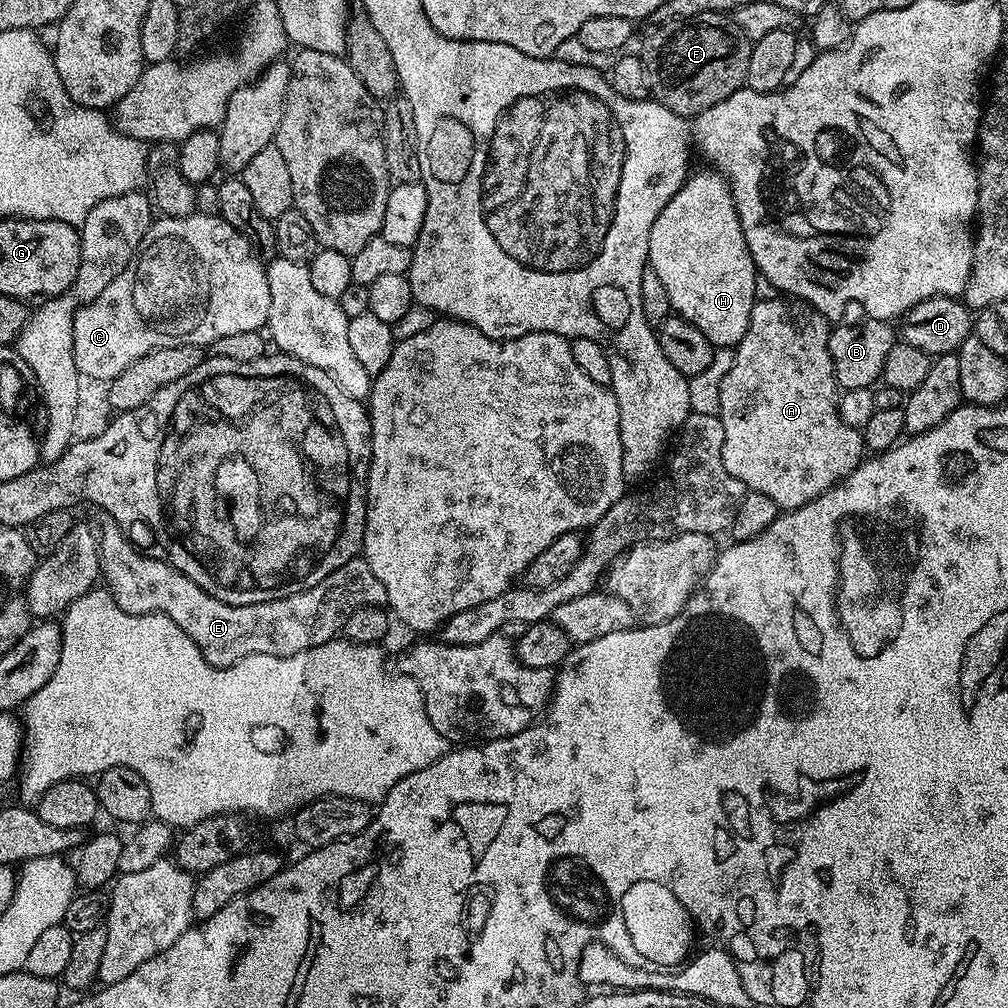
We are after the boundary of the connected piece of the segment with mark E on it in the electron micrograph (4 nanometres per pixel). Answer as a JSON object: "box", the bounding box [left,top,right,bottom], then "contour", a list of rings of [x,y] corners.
{"box":[98,518,387,668],"contour":[[[110,518],[98,528],[100,538],[100,575],[114,602],[130,614],[162,612],[178,630],[185,632],[215,668],[228,668],[254,654],[293,656],[337,639],[346,618],[363,604],[379,608],[387,605],[386,586],[378,582],[363,558],[338,566],[334,574],[322,578],[318,586],[293,596],[261,604],[227,604],[202,590],[186,574],[161,560],[146,556],[131,544]]]}

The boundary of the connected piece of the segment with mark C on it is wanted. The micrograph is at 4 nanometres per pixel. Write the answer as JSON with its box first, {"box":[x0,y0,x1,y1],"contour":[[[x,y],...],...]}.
{"box":[72,215,270,382],"contour":[[[220,215],[153,219],[132,263],[124,267],[122,274],[102,294],[76,309],[76,317],[72,319],[73,352],[81,377],[107,382],[122,374],[130,362],[138,362],[138,358],[159,348],[187,344],[210,346],[218,338],[226,338],[226,334],[260,332],[270,314],[266,268],[251,254],[239,256],[241,245],[237,240],[236,232]]]}

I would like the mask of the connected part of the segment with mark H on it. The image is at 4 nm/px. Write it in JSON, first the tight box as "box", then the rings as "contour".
{"box":[648,171,758,349],"contour":[[[693,171],[678,190],[678,194],[674,194],[670,202],[666,202],[662,214],[654,218],[654,226],[650,230],[648,268],[658,274],[662,286],[666,286],[666,294],[675,315],[698,326],[698,330],[702,330],[702,334],[706,334],[706,338],[710,338],[710,342],[717,349],[735,349],[746,334],[746,326],[750,326],[750,310],[757,302],[755,280],[758,273],[754,258],[746,246],[732,189],[719,172],[707,171]]]}

